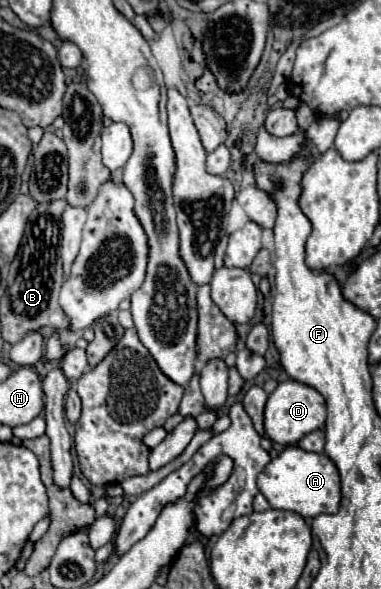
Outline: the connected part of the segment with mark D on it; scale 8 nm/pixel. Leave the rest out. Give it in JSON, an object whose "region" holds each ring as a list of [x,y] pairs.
{"region":[[[297,380],[279,382],[279,386],[275,388],[275,392],[269,396],[265,404],[265,432],[273,442],[283,444],[283,446],[293,446],[305,434],[323,428],[325,418],[327,418],[325,398],[311,386],[305,386]]]}

